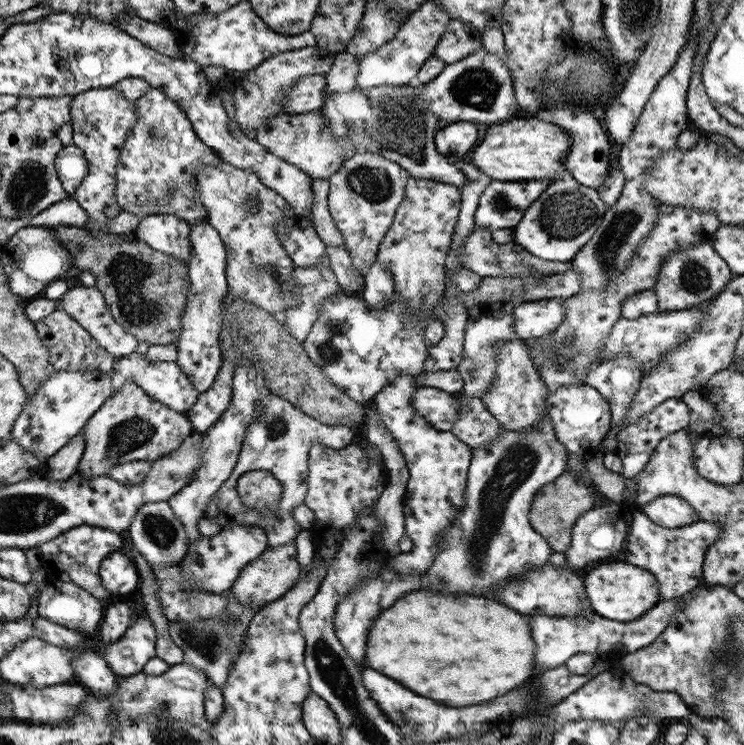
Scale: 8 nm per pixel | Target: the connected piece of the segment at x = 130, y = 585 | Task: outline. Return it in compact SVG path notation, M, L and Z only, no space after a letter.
M122 550L114 551L101 563L99 568L100 580L106 592L111 594L131 594L136 590L140 578L136 572L135 562L132 562Z

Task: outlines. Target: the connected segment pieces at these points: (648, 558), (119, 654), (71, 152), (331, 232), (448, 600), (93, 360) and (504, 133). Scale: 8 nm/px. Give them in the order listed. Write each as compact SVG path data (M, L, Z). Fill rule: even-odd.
M640 509L629 519L628 543L624 545L622 562L632 562L640 568L649 570L660 586L662 602L694 592L703 582L703 562L709 546L720 536L722 527L716 522L698 520L675 529L658 526Z
M135 595L132 601L138 606L138 618L122 639L109 645L104 652L109 667L120 678L143 672L144 665L156 657L156 629L147 618L140 595Z
M74 145L66 146L57 154L55 166L65 193L74 196L76 188L90 172L84 153Z
M313 180L313 208L308 218L313 222L318 237L326 247L342 247L344 240L328 208L329 180Z
M410 592L380 614L368 636L368 666L404 684L418 696L432 698L444 706L474 706L522 686L534 676L534 640L528 618L512 608L478 596L436 596Z
M64 309L56 310L52 315L36 322L37 335L49 345L49 353L56 371L95 370L108 367L112 358L94 337L76 322Z
M518 118L512 122L500 123L500 126L492 126L487 131L484 140L476 145L468 155L469 161L475 168L478 168L485 176L498 181L542 181L548 178L560 179L564 172L564 160L566 152L570 152L570 134L558 128L556 124L542 122L538 118Z

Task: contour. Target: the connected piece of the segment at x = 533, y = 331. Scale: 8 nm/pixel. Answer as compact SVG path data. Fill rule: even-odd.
M541 299L516 304L513 308L516 338L524 341L550 334L565 319L563 301Z

